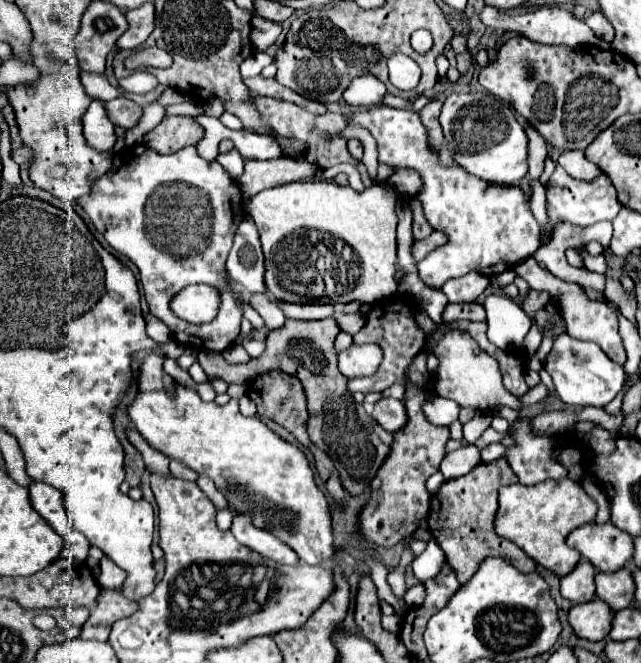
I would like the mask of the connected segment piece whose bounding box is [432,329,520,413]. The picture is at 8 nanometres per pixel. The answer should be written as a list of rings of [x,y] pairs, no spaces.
[[[448,329],[444,337],[434,345],[432,353],[438,357],[438,369],[436,369],[436,393],[444,399],[456,401],[460,407],[472,407],[476,411],[488,411],[488,409],[498,409],[500,407],[520,407],[520,399],[508,393],[502,385],[502,373],[496,363],[488,353],[484,353],[478,343],[464,331],[458,329]]]

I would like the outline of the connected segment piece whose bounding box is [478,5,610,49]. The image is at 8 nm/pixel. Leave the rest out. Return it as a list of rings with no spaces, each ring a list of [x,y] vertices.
[[[485,6],[482,9],[482,13],[478,15],[478,19],[486,25],[486,27],[496,27],[500,31],[516,31],[532,41],[538,41],[538,43],[546,43],[546,45],[568,45],[568,47],[578,47],[578,45],[598,45],[600,49],[610,49],[608,43],[604,43],[602,39],[598,39],[592,29],[588,29],[588,25],[574,17],[572,13],[564,11],[564,9],[558,9],[558,7],[542,7],[538,11],[532,11],[532,13],[526,13],[526,15],[508,15],[508,13],[502,13],[500,9],[496,7]]]

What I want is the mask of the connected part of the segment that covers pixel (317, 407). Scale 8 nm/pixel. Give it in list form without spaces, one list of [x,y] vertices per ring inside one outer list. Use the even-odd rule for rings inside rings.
[[[286,319],[284,327],[268,333],[266,349],[258,359],[252,359],[246,365],[230,365],[224,361],[220,353],[200,351],[198,363],[206,371],[208,379],[222,379],[226,383],[244,381],[244,371],[240,367],[254,367],[254,379],[258,373],[266,373],[272,369],[284,371],[300,379],[306,401],[308,401],[310,441],[334,461],[334,467],[340,473],[342,487],[350,495],[362,495],[370,487],[384,459],[388,457],[388,451],[392,445],[392,433],[386,433],[372,417],[362,415],[364,413],[362,405],[356,407],[356,401],[346,393],[346,379],[338,371],[336,351],[334,351],[334,337],[338,331],[340,329],[336,325],[326,327],[320,321]],[[310,347],[324,347],[324,349],[310,349]]]

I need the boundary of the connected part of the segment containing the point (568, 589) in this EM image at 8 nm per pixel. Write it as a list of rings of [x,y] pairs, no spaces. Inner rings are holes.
[[[580,559],[574,571],[562,577],[562,583],[560,583],[562,597],[572,603],[592,601],[596,593],[594,575],[596,575],[596,569],[592,567],[592,563],[588,563],[588,559]]]

